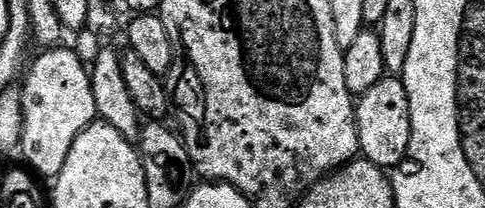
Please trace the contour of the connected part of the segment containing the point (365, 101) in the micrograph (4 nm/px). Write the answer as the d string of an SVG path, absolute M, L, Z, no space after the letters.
M383 76L378 83L374 84L374 87L370 87L358 97L356 126L363 160L374 163L379 169L385 171L395 170L405 164L412 138L412 120L410 119L410 99L406 95L404 82L399 76Z

